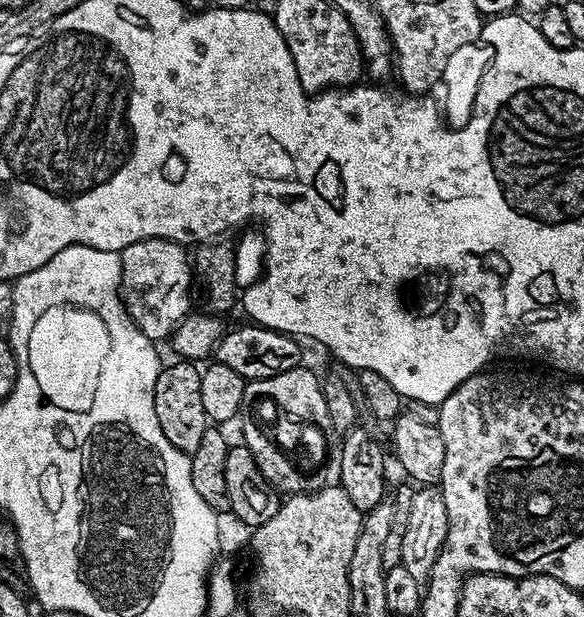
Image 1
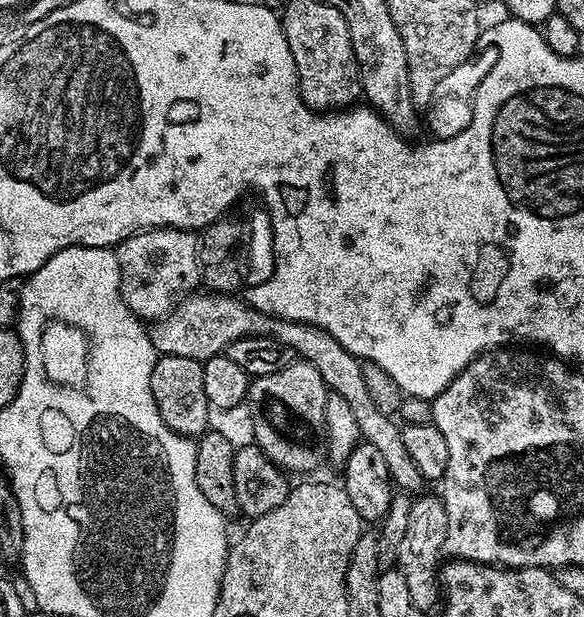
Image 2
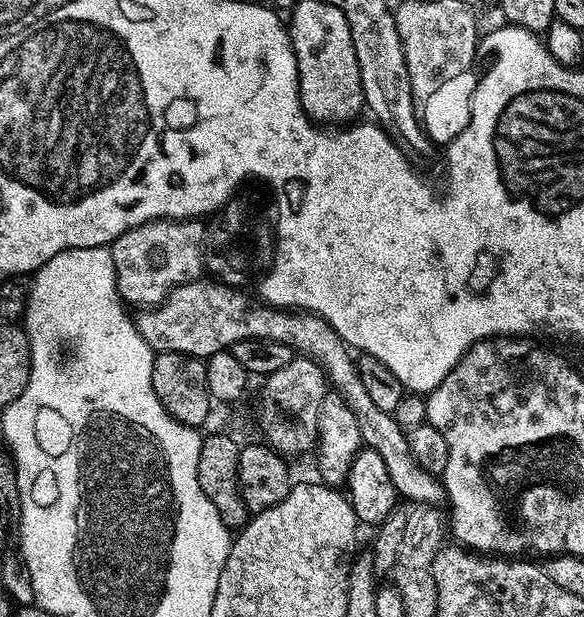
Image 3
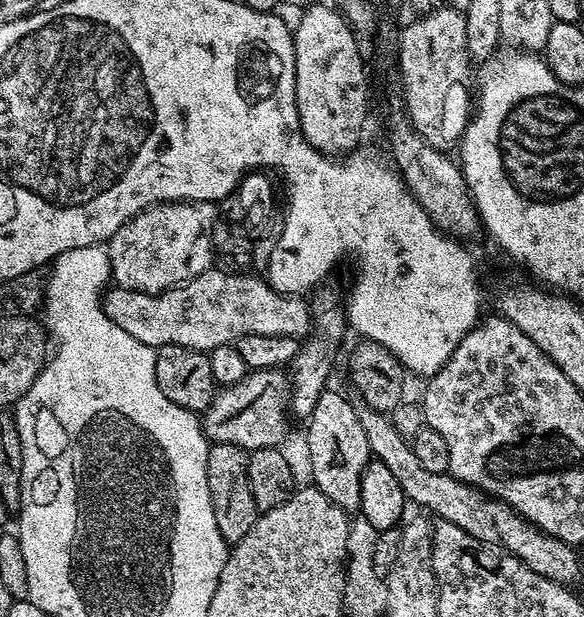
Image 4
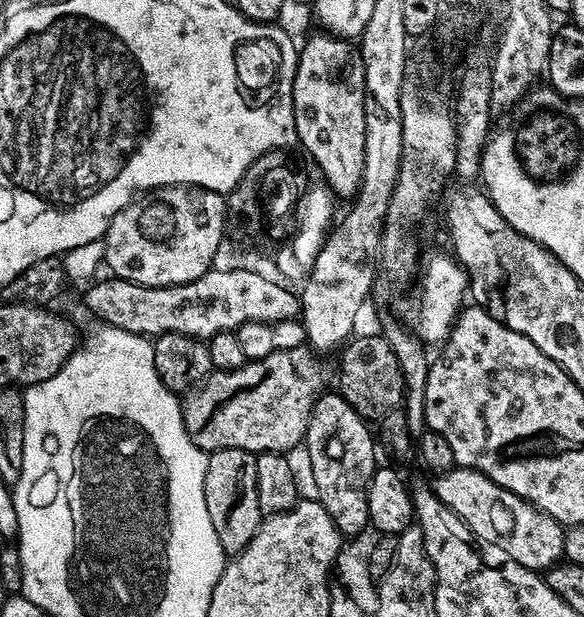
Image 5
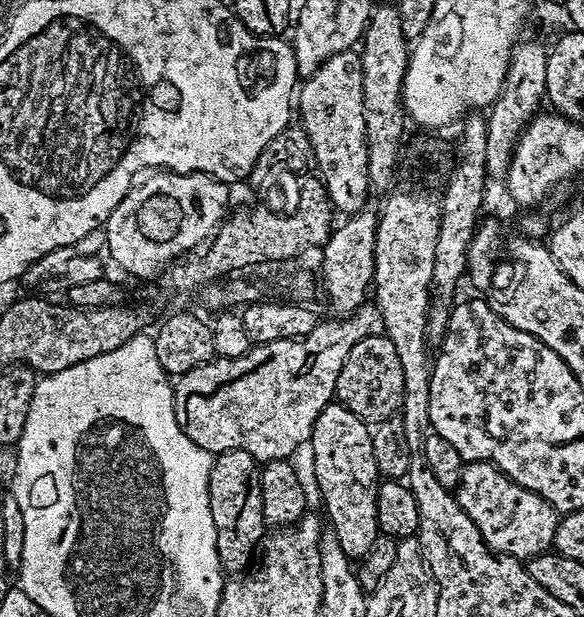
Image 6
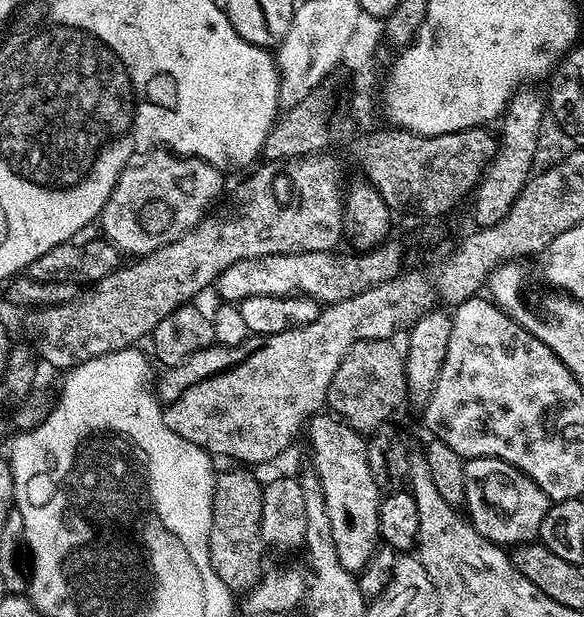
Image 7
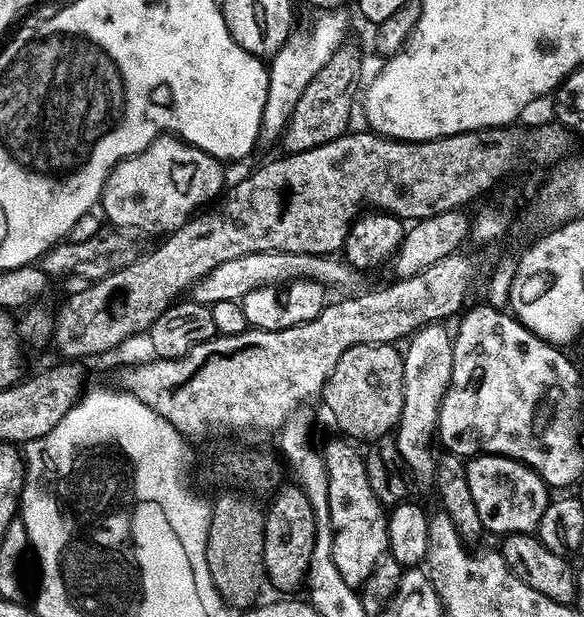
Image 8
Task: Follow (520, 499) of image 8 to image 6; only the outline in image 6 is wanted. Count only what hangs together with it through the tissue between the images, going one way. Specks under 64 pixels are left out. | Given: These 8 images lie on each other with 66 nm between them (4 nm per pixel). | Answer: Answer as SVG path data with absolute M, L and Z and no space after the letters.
M484 460L465 463L460 485L454 490L454 495L493 552L527 562L553 547L558 523L556 509L538 494L518 486L518 482L499 472L493 464L487 464Z

